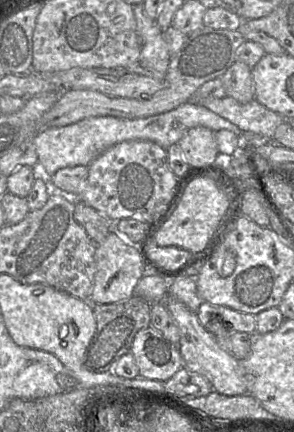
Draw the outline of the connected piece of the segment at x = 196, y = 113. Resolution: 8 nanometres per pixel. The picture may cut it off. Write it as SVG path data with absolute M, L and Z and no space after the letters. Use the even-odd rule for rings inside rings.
M189 101L168 112L145 118L88 117L67 126L48 128L35 135L33 143L38 156L39 175L50 178L61 168L88 167L95 158L108 148L123 141L147 140L167 149L171 145L177 144L190 128L196 126L207 127L214 132L227 129L239 135L240 138L243 135L243 132L236 125L196 101ZM175 121L181 122L185 126L185 130L175 128L173 125Z

